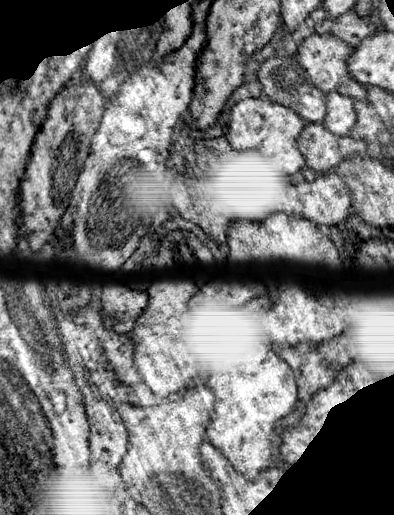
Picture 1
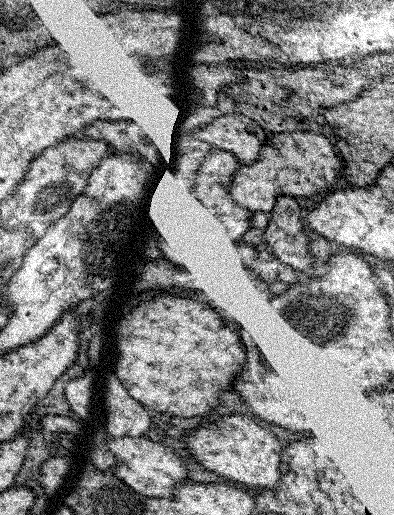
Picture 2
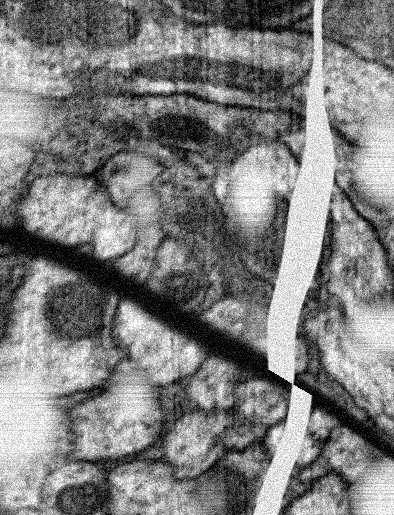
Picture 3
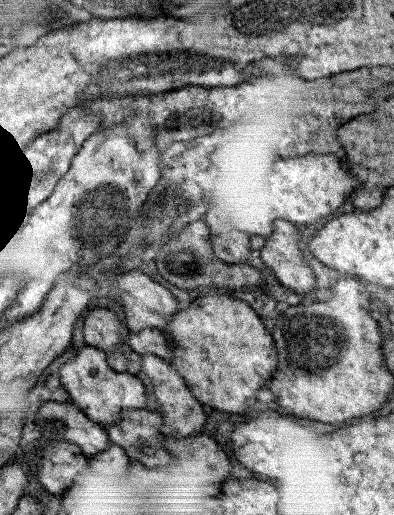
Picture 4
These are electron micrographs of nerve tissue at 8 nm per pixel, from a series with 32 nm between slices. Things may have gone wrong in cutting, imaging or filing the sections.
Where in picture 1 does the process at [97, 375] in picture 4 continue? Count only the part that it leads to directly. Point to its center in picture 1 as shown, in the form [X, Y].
[272, 128]

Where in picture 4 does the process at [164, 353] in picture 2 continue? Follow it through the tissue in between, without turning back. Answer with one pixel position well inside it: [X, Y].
[222, 350]

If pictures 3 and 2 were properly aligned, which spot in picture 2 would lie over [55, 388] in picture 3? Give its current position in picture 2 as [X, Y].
[298, 425]

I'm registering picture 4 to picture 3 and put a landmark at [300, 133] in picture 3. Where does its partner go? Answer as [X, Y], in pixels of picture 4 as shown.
[76, 124]

